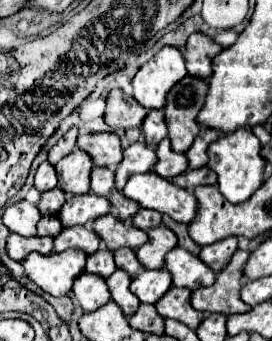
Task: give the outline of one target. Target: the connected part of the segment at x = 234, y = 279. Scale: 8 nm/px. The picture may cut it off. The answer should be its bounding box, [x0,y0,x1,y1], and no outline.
[192,250,250,314]

